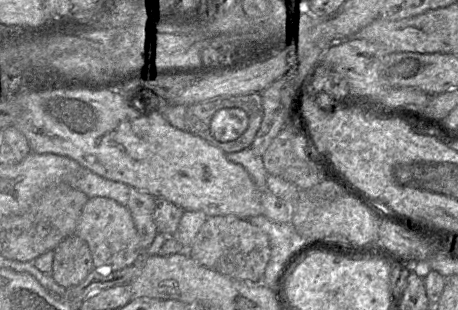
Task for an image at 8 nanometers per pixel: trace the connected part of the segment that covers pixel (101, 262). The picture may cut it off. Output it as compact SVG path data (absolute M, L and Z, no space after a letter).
M89 198L82 209L74 234L87 242L94 269L102 276L139 264L144 257L141 240L129 209L110 198Z

